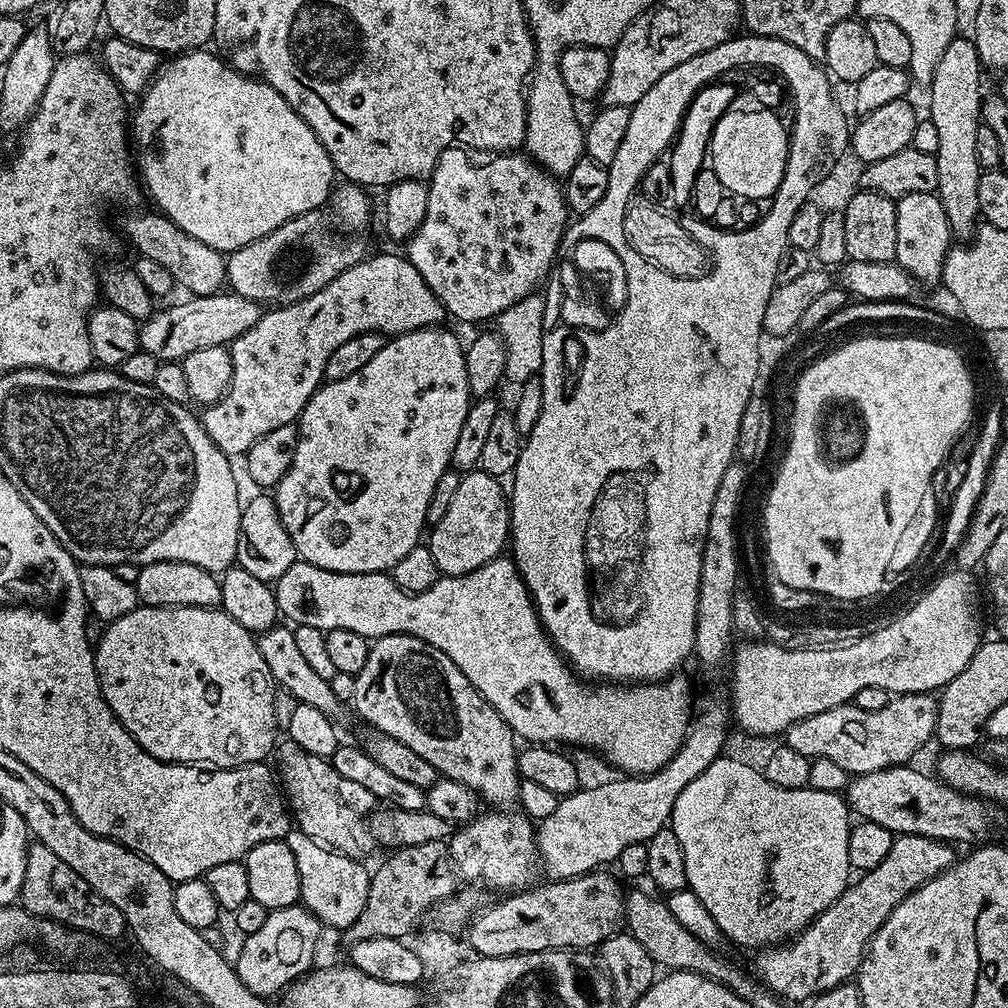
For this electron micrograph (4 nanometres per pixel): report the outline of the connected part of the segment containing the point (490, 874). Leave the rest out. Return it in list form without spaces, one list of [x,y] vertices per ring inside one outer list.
[[[513,810],[513,812],[481,811],[476,819],[469,820],[467,824],[455,829],[447,841],[447,846],[461,881],[476,882],[472,880],[481,880],[482,883],[489,884],[492,888],[508,888],[504,890],[524,890],[533,883],[532,863],[535,865],[538,860],[534,824],[519,810]]]

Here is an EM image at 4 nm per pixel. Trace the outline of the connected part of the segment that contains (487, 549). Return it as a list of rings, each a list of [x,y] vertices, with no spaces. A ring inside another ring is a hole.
[[[479,470],[461,475],[446,514],[442,514],[437,524],[431,525],[426,536],[428,549],[434,554],[441,574],[470,574],[505,551],[510,540],[510,500],[505,485],[503,488],[500,484],[503,483],[497,477]]]

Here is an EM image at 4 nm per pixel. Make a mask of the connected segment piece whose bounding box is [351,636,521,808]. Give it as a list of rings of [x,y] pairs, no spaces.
[[[416,636],[379,637],[369,647],[366,666],[362,666],[362,670],[356,675],[354,698],[351,703],[356,707],[357,714],[366,723],[372,724],[368,726],[371,726],[375,731],[390,734],[390,738],[398,738],[398,742],[410,746],[410,750],[415,750],[420,757],[426,758],[426,762],[430,762],[430,766],[434,766],[443,779],[457,780],[462,782],[462,786],[470,786],[470,790],[474,790],[485,805],[497,804],[498,807],[504,808],[507,804],[515,805],[517,803],[516,795],[521,781],[520,771],[516,769],[517,737],[514,735],[511,726],[500,717],[498,710],[494,710],[494,706],[490,706],[490,702],[486,702],[486,698],[482,698],[482,694],[478,694],[478,690],[472,685],[470,678],[466,678],[466,674],[462,674],[462,670],[458,670],[458,666],[454,666],[454,662],[450,662],[450,658],[446,658],[446,654],[442,654],[442,650],[422,642]]]

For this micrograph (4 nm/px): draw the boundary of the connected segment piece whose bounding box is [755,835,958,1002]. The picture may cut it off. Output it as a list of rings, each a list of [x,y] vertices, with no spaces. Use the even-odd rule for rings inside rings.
[[[901,836],[893,839],[886,858],[878,862],[872,872],[863,873],[860,880],[853,879],[848,889],[822,914],[811,920],[791,940],[769,946],[759,953],[756,972],[759,983],[773,996],[784,1002],[811,1001],[818,992],[851,981],[860,966],[860,959],[873,934],[886,922],[886,918],[915,888],[955,864],[958,856],[952,853],[951,843],[925,836]]]

